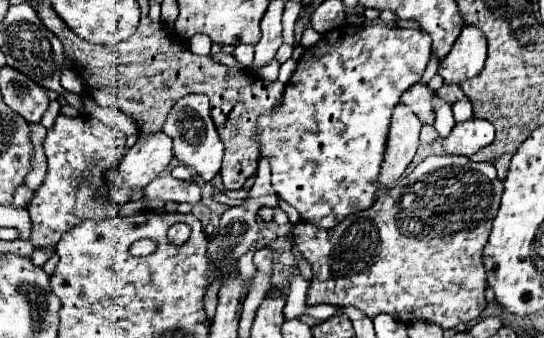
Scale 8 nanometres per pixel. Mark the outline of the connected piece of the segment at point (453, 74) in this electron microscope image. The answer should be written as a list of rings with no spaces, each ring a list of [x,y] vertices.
[[[464,26],[450,54],[440,62],[438,74],[446,84],[460,84],[480,74],[486,60],[486,38],[476,26]]]

